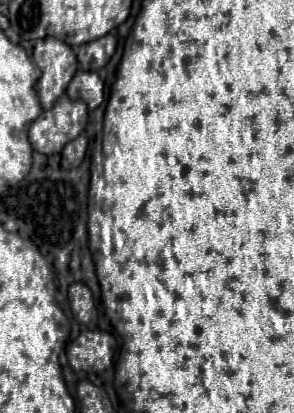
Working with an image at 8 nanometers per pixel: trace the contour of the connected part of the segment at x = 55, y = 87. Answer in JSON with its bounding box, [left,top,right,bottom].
[34,36,78,110]

